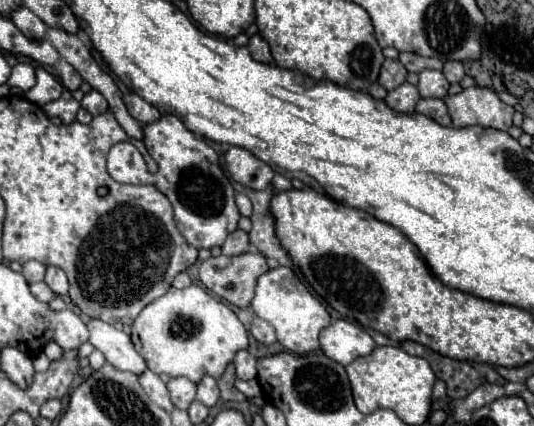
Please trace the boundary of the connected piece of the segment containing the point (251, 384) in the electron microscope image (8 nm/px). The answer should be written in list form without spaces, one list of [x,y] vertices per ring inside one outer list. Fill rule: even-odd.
[[[237,379],[235,385],[237,385],[237,389],[239,389],[243,395],[247,395],[247,397],[263,397],[263,391],[261,391],[261,385],[259,385],[257,379],[251,379],[251,381],[241,381],[241,379]]]

